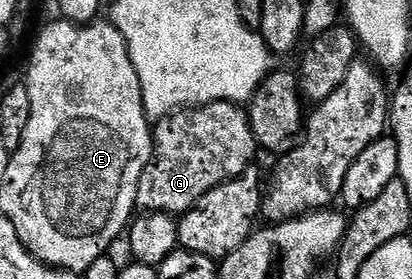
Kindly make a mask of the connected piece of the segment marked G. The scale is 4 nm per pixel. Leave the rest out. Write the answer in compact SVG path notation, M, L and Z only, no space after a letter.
M230 100L182 108L156 121L153 128L153 163L145 172L137 208L146 213L184 214L215 186L243 175L259 153L248 111Z

